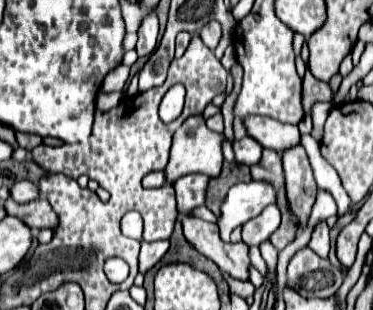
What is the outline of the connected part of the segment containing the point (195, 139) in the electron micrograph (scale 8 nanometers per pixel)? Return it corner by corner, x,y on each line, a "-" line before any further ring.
202,114
186,118
186,122
174,132
174,138
172,138
170,160
168,160
168,166
164,170
166,182
174,184
178,178
192,174
192,172
202,172
208,178
216,178
216,174
220,174
222,162
224,162
224,156
222,156
222,144
224,142
226,142
224,134
216,134
216,132
206,128

